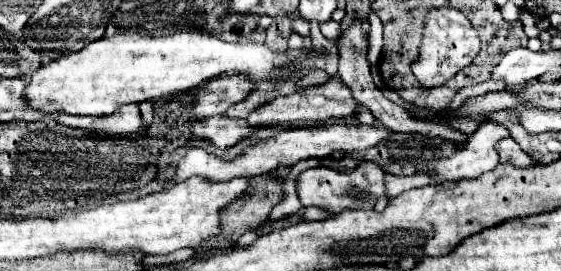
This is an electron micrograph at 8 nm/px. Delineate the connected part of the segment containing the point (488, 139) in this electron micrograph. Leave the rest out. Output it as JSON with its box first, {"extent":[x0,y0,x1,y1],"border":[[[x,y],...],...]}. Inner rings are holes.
{"extent":[427,120,509,180],"border":[[[491,120],[487,124],[481,124],[481,128],[467,140],[467,144],[457,154],[445,160],[437,160],[427,174],[439,180],[461,180],[489,172],[499,164],[495,144],[507,136],[509,128],[501,122]]]}

